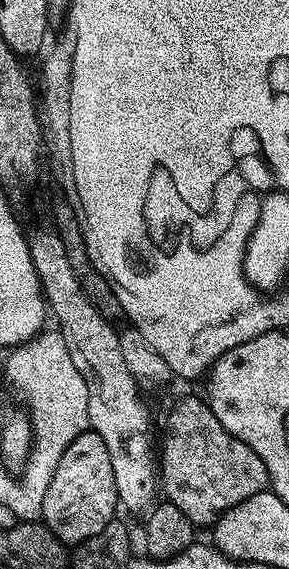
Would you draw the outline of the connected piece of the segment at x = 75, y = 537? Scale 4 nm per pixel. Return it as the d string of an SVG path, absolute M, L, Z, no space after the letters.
M91 428L76 436L63 452L54 478L47 488L41 517L51 533L61 542L76 544L86 542L95 532L103 532L107 524L115 521L113 514L119 510L115 472L107 444Z

